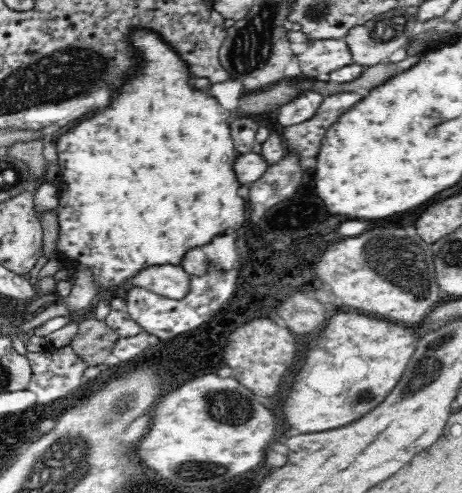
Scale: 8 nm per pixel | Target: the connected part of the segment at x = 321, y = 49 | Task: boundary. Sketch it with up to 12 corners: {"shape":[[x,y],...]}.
{"shape":[[345,38],[311,41],[296,55],[304,78],[354,63]]}

